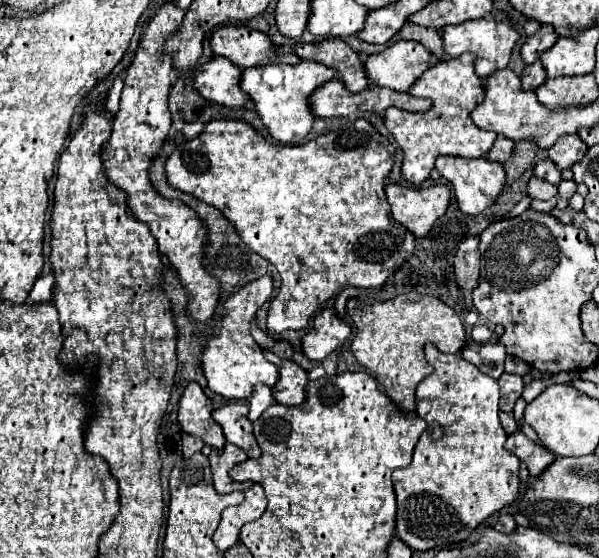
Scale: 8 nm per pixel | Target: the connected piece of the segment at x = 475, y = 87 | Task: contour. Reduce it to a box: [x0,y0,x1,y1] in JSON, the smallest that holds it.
[384,53,496,185]

